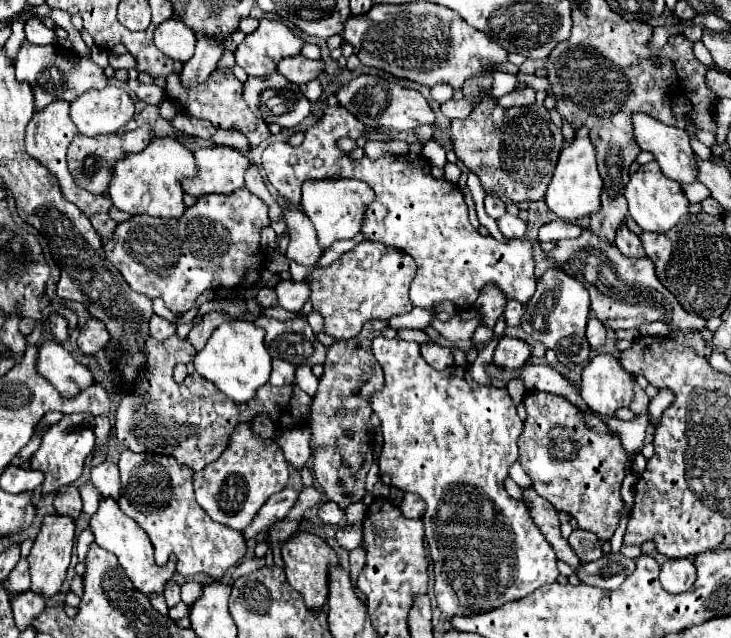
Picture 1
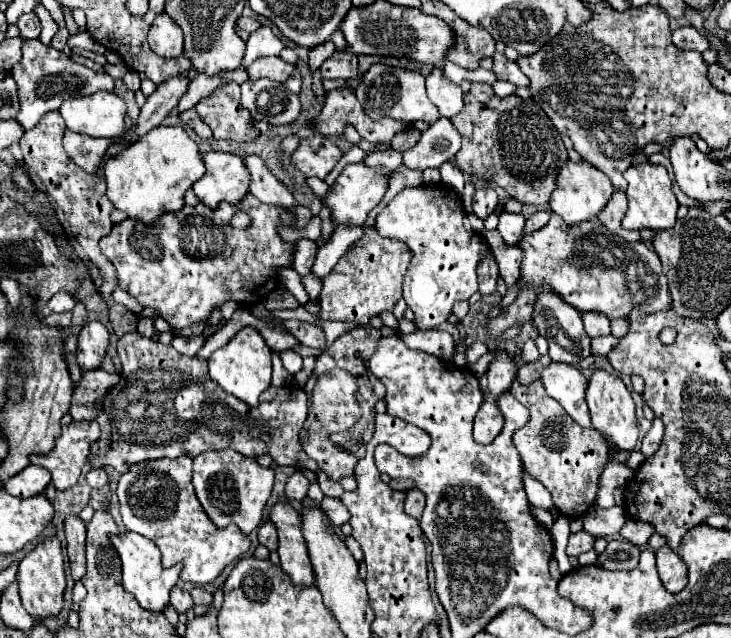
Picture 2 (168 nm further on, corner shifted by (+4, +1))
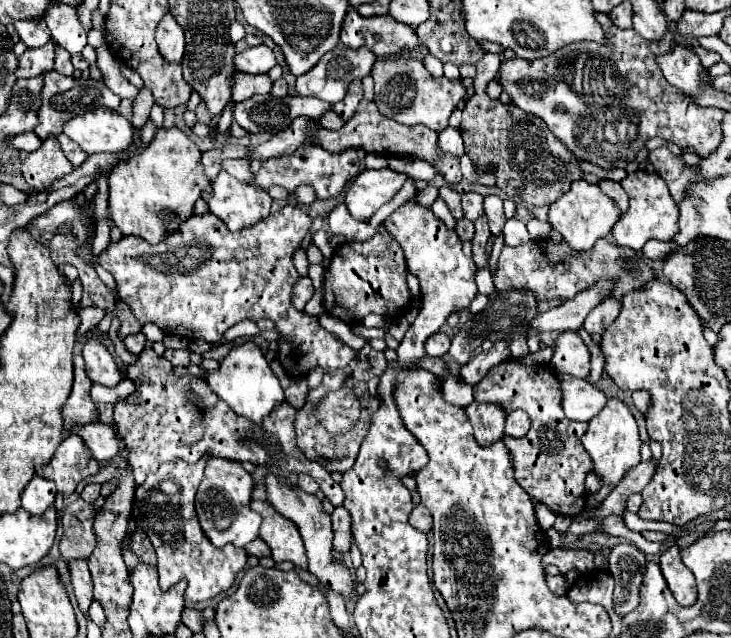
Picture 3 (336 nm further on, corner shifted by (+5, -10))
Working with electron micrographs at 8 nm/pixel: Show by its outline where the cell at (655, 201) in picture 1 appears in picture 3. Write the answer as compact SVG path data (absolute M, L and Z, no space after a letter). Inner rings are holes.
M635 171L629 173L623 181L621 187L627 191L629 195L629 209L627 213L619 219L619 223L613 227L613 237L617 241L617 245L629 247L633 251L643 249L643 245L649 239L657 239L657 241L671 241L675 231L677 231L677 217L679 217L679 209L667 189L667 183L663 183L663 179L657 173L645 173L645 171Z

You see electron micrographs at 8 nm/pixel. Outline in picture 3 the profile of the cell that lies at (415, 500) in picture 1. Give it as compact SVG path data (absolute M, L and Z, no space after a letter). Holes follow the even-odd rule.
M415 505L415 509L411 511L411 517L409 517L409 523L411 523L415 529L423 531L423 533L429 533L431 527L433 527L431 513L429 513L427 507L423 507L423 505Z

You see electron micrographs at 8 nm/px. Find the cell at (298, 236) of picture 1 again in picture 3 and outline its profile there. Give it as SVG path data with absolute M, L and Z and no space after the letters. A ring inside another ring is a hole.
M223 159L221 161L221 169L227 171L229 175L237 177L239 181L245 181L245 183L255 185L253 175L249 173L249 161L247 159Z

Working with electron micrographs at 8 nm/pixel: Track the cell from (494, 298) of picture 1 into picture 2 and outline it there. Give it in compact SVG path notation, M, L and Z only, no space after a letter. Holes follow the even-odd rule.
M492 256L484 258L478 266L478 282L480 282L480 294L490 296L496 292L496 282L498 282L498 264Z

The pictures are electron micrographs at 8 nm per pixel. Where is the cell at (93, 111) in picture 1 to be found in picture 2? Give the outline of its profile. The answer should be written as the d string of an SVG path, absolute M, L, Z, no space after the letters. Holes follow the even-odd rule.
M94 92L92 96L74 96L64 100L60 106L60 114L66 120L68 130L88 134L94 138L118 138L124 132L124 116L126 116L126 102L114 92Z

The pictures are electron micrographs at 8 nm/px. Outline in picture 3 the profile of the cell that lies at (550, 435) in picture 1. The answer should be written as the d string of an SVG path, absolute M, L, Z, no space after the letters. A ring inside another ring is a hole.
M507 359L485 375L481 383L473 387L477 403L511 405L523 409L531 417L531 431L525 437L503 437L513 459L517 483L535 499L545 503L551 511L565 517L579 517L585 511L585 477L593 469L591 457L587 455L581 437L587 431L587 423L577 423L565 417L561 407L559 377L551 371L551 365L525 365L519 359Z

